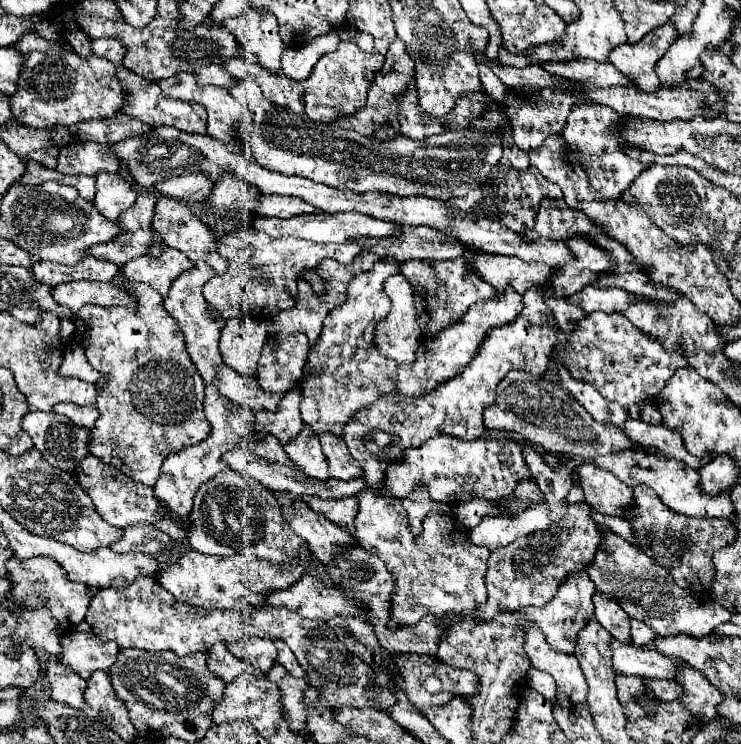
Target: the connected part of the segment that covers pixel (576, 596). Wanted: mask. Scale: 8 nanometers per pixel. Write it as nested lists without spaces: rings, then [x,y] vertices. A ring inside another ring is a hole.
[[[574,573],[572,577],[568,577],[568,581],[564,581],[564,585],[560,585],[556,597],[548,601],[544,607],[528,607],[520,611],[524,613],[524,617],[528,617],[528,621],[544,629],[552,649],[560,649],[562,653],[574,653],[580,629],[584,629],[588,619],[594,615],[594,605],[592,605],[594,591],[596,591],[596,585],[592,585],[588,573]]]

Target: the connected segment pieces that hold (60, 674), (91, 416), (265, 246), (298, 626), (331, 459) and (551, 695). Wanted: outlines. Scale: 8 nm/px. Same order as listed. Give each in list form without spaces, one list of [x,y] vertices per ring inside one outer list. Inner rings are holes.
[[[46,663],[46,679],[52,685],[54,701],[60,701],[80,711],[88,711],[88,705],[84,705],[84,689],[86,689],[84,679],[80,679],[72,671],[66,671],[58,663]]]
[[[58,403],[58,405],[54,405],[54,411],[70,417],[76,425],[82,425],[82,427],[88,427],[88,429],[92,429],[96,419],[100,417],[100,411],[98,411],[96,405],[82,407],[82,405],[74,405],[74,403]]]
[[[244,229],[244,233],[230,233],[218,239],[218,251],[228,259],[228,271],[204,285],[204,297],[214,307],[216,317],[252,317],[262,321],[296,303],[298,275],[324,259],[326,245],[300,241],[296,237],[272,239],[256,229]]]
[[[250,593],[246,599],[242,597],[234,609],[246,615],[246,633],[262,639],[282,639],[294,653],[300,667],[306,671],[306,681],[310,687],[316,687],[320,691],[320,697],[326,699],[332,707],[378,707],[378,709],[390,709],[396,703],[396,697],[390,691],[380,691],[374,701],[368,701],[368,687],[372,687],[374,671],[368,667],[362,659],[352,655],[346,645],[340,641],[336,631],[328,627],[324,621],[314,621],[300,617],[298,613],[292,613],[288,609],[264,609],[268,601],[268,593]]]
[[[322,433],[318,435],[318,439],[322,443],[322,451],[330,465],[330,477],[348,481],[362,473],[360,465],[356,465],[356,459],[348,453],[348,447],[344,445],[344,439],[340,435]]]
[[[530,667],[527,673],[527,683],[554,703],[554,699],[556,699],[556,683],[548,673],[542,673],[542,671]]]

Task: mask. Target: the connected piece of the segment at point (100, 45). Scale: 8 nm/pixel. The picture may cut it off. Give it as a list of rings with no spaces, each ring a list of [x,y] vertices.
[[[106,37],[106,39],[90,39],[92,43],[92,53],[96,57],[104,57],[108,61],[112,61],[114,65],[122,67],[122,59],[126,55],[126,47],[122,41],[118,39],[112,39],[112,37]]]

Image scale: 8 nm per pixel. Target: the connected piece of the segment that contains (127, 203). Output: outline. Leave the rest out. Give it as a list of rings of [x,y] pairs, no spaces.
[[[98,173],[94,205],[100,213],[104,213],[104,217],[118,219],[120,213],[134,205],[136,197],[136,189],[124,177],[112,173]]]

